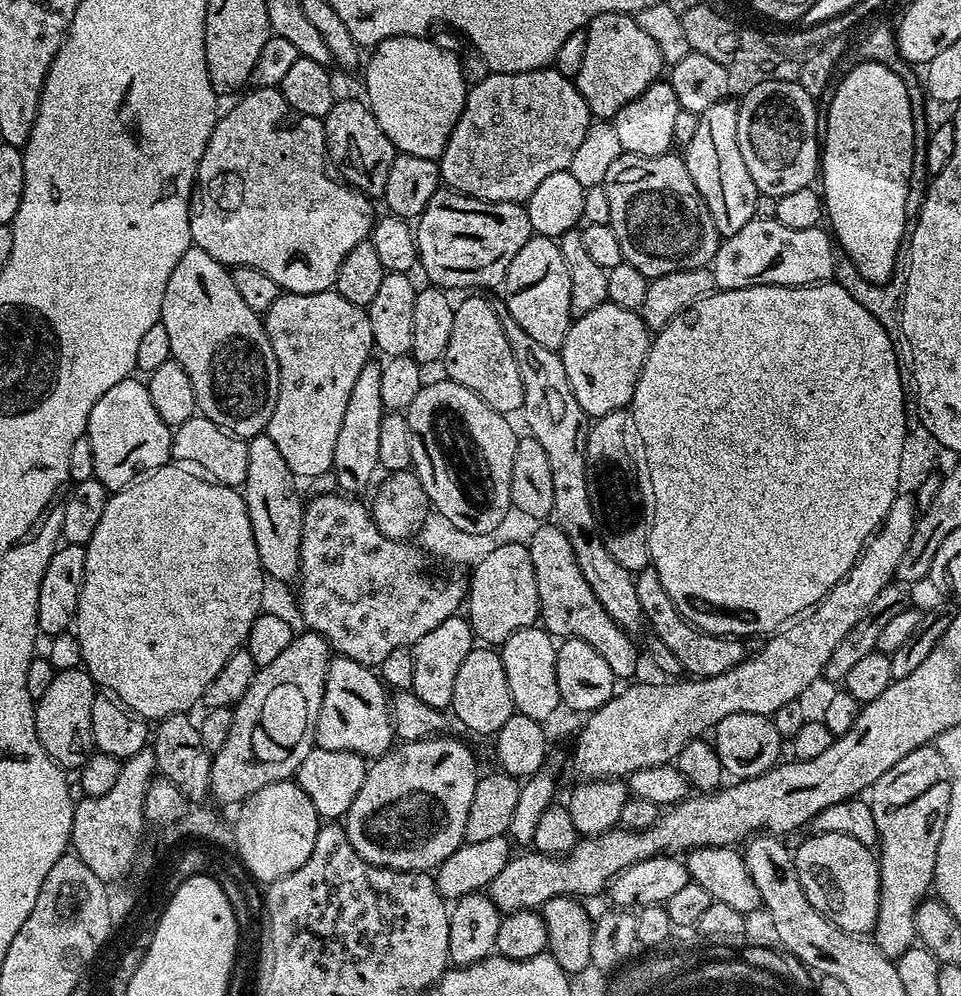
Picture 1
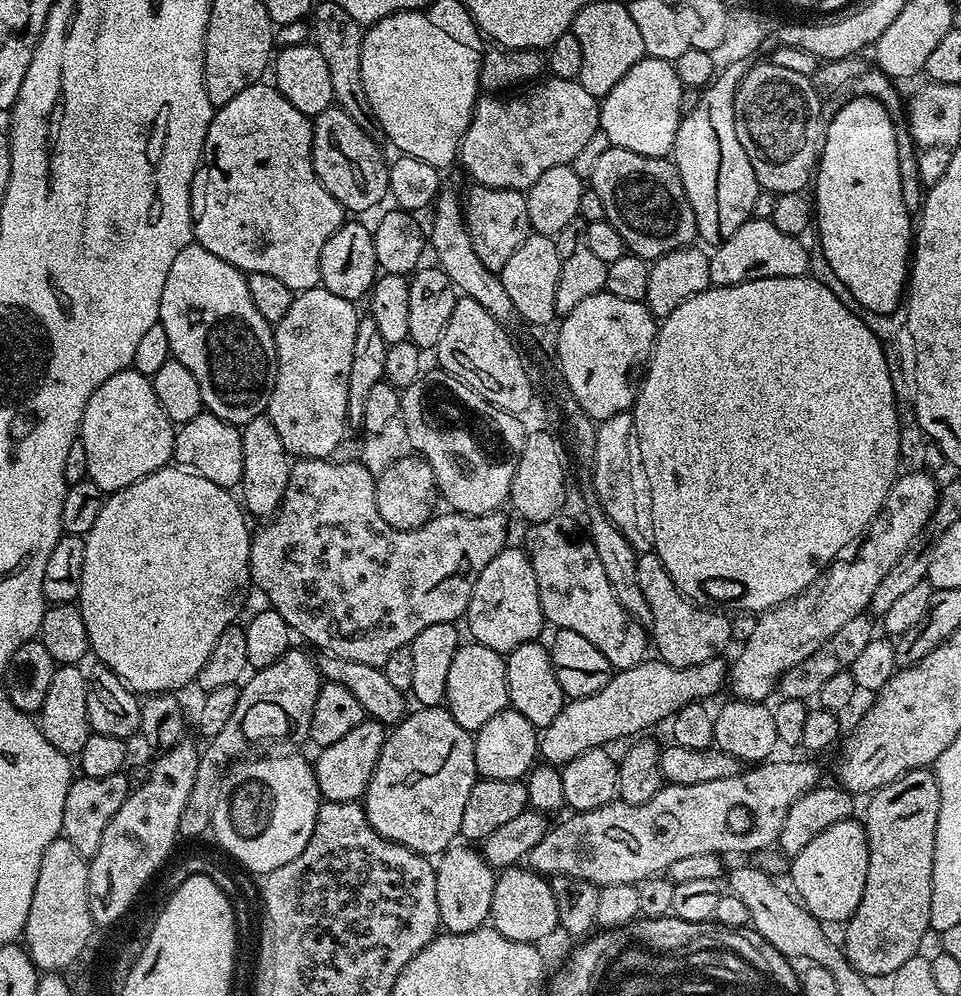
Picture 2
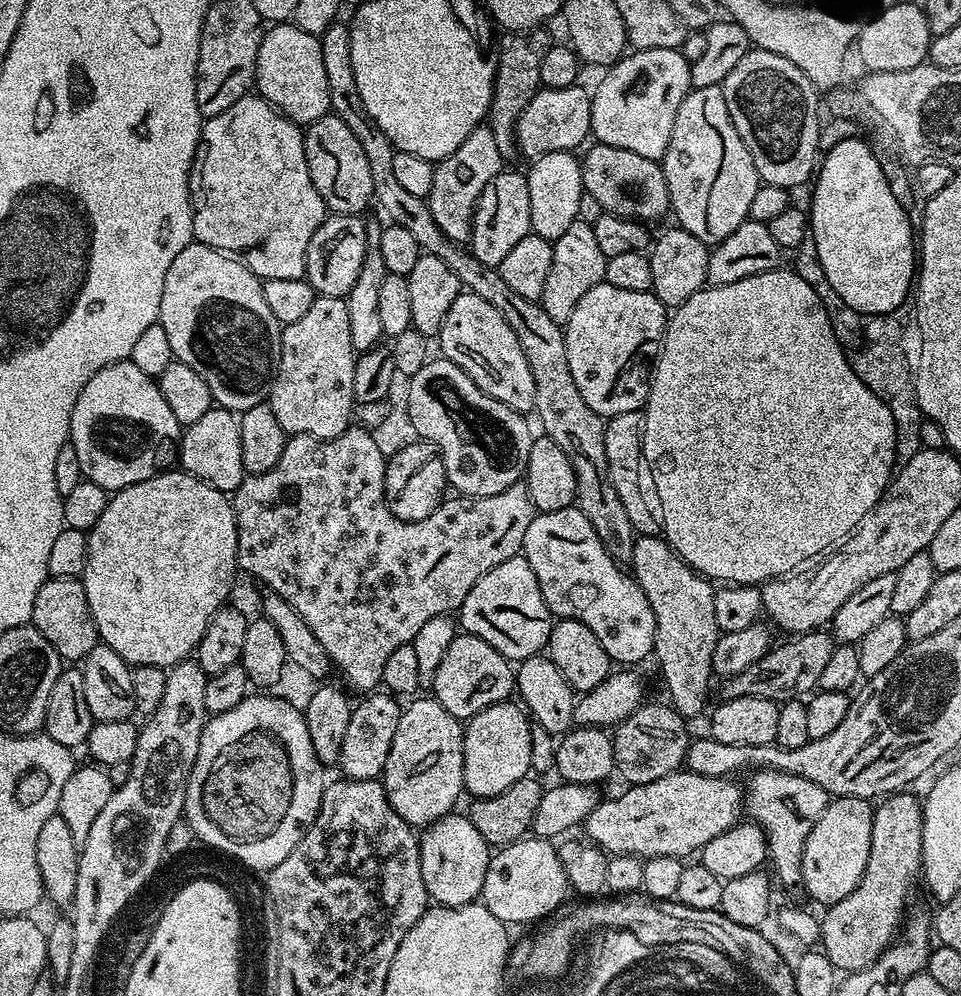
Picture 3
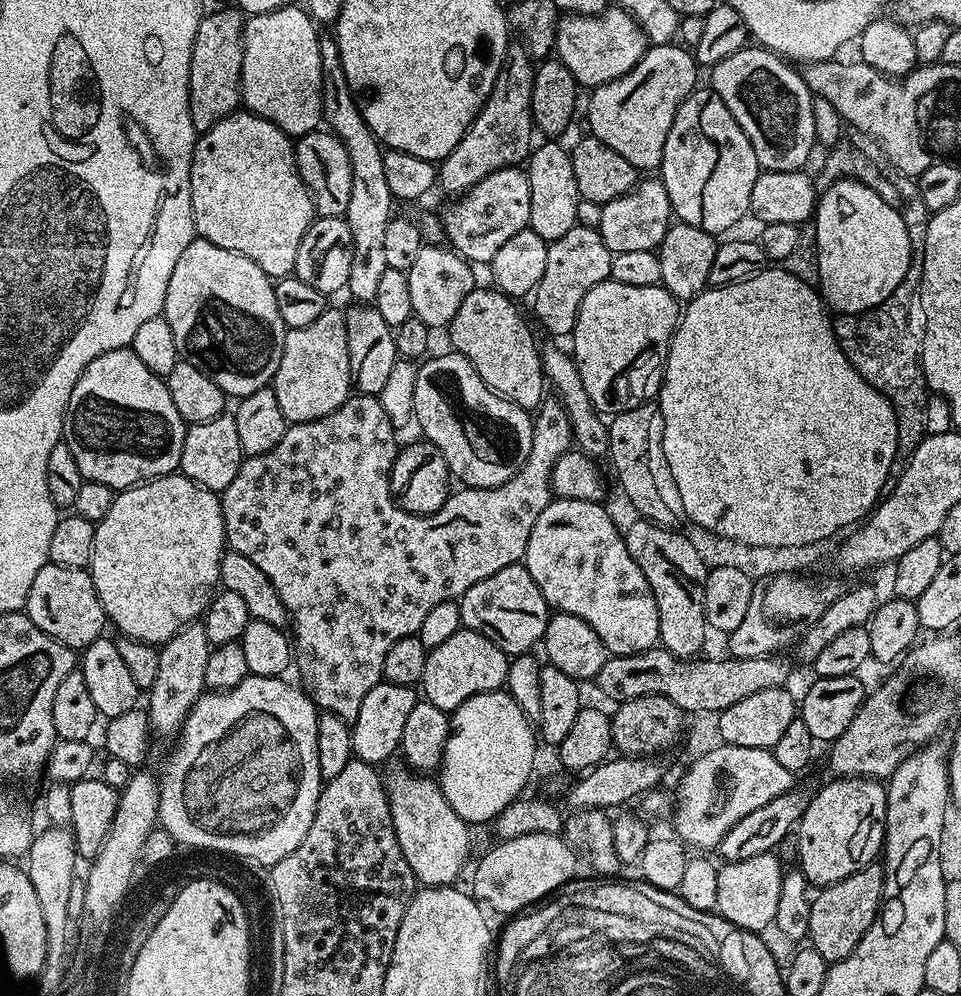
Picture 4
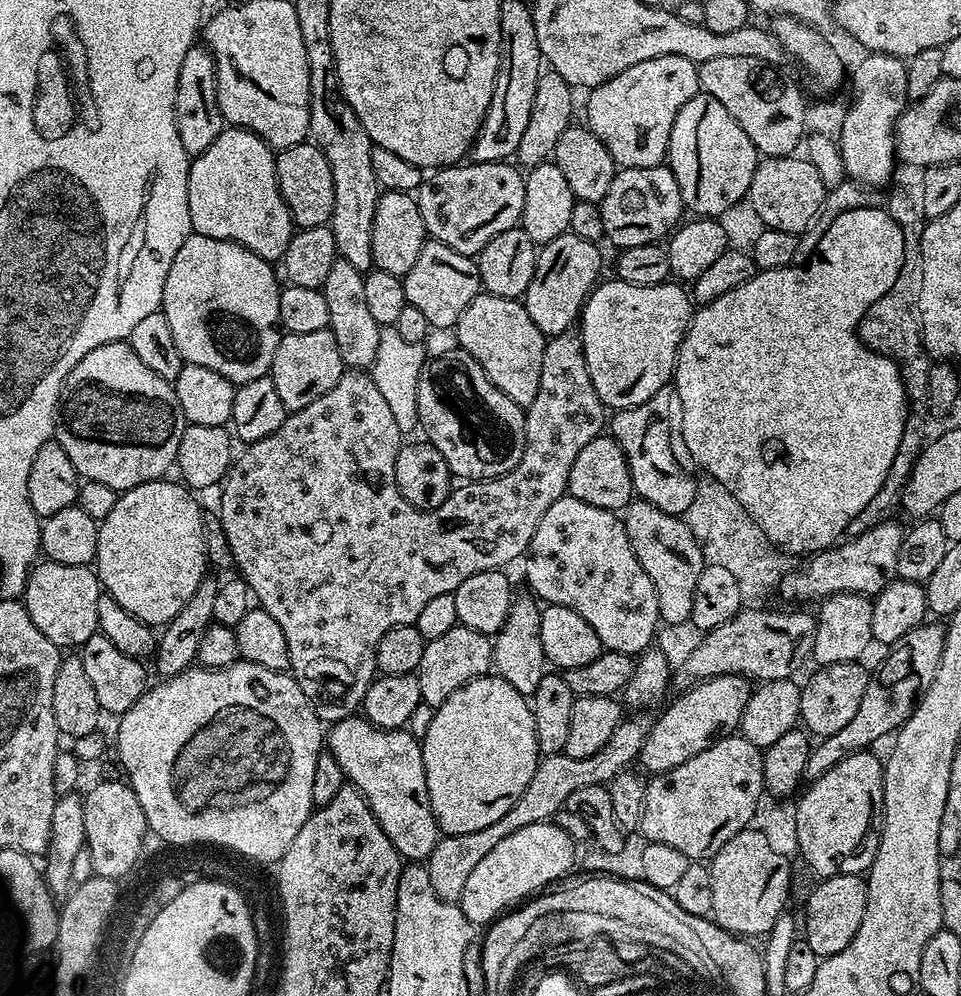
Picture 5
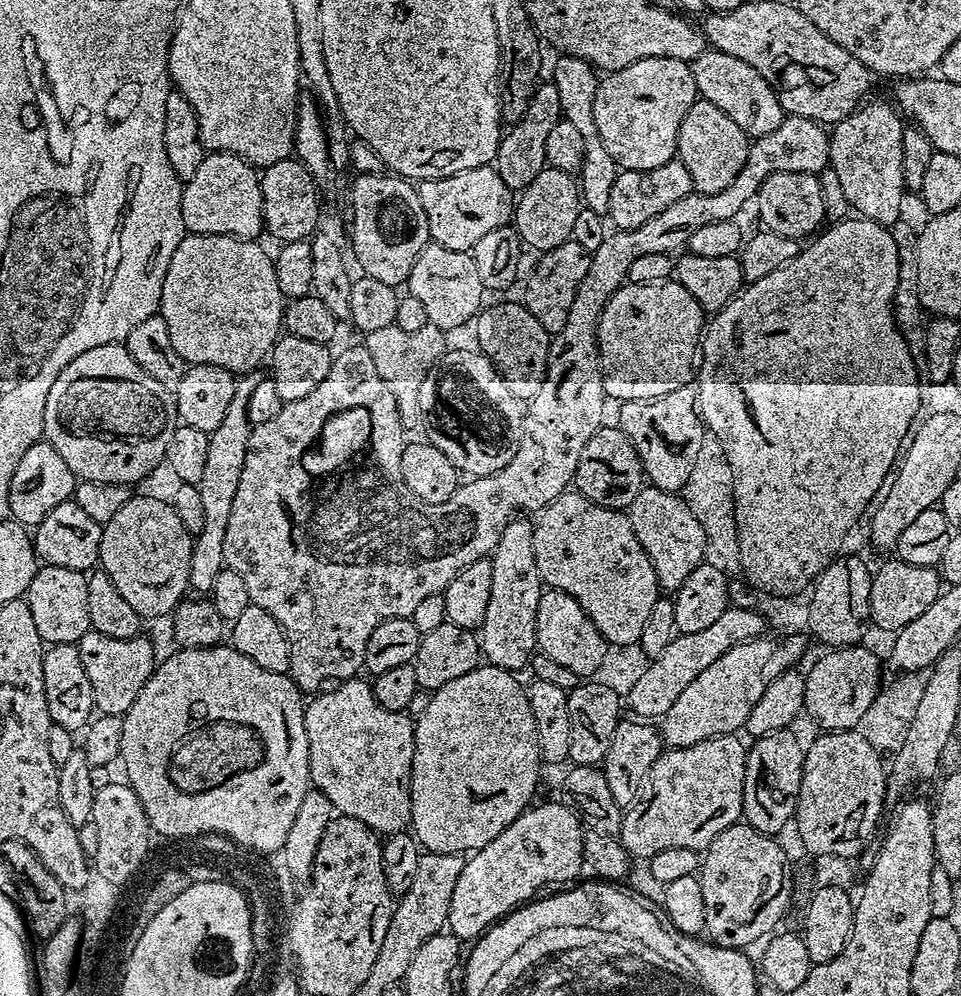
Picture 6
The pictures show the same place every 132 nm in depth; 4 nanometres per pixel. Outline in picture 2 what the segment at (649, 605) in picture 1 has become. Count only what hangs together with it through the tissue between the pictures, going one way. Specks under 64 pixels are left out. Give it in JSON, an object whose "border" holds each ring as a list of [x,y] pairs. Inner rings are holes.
{"border":[[[655,551],[639,553],[636,565],[638,586],[642,586],[642,595],[646,597],[646,602],[650,602],[650,614],[654,614],[650,640],[655,651],[656,648],[660,651],[657,652],[659,659],[675,668],[689,668],[721,655],[725,651],[723,648],[733,643],[731,619],[720,613],[723,611],[693,604],[687,596],[683,596]]]}

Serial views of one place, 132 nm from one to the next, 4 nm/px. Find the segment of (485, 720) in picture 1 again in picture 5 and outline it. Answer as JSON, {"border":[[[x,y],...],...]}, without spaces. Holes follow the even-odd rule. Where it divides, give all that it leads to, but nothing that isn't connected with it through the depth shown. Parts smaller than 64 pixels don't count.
{"border":[[[463,626],[446,630],[442,638],[427,641],[422,650],[422,662],[414,673],[420,683],[421,701],[435,710],[442,702],[446,702],[446,698],[450,698],[450,694],[454,694],[454,690],[466,686],[466,682],[489,675],[492,667],[493,641],[485,633]]]}

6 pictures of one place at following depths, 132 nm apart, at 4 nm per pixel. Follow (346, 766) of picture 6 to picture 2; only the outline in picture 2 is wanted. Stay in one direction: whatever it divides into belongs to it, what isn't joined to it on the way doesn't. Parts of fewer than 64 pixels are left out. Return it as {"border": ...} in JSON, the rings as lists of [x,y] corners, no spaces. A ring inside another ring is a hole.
{"border":[[[449,847],[435,865],[438,914],[448,932],[473,932],[489,919],[497,873],[475,847],[456,847]]]}

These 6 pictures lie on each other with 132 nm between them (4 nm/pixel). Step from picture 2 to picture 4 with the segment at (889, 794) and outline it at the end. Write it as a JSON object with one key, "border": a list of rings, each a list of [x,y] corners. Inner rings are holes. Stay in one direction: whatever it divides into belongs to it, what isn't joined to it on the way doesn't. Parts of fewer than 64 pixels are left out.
{"border":[[[873,862],[867,868],[850,874],[850,878],[819,889],[815,896],[811,901],[807,934],[810,947],[818,950],[818,954],[830,962],[845,960],[852,955],[860,939],[880,915],[880,905],[884,899],[884,869],[879,863]]]}

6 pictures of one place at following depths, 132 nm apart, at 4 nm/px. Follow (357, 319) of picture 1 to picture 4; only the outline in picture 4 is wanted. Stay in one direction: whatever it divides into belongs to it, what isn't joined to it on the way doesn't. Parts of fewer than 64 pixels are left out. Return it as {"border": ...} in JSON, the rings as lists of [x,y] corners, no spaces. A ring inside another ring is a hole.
{"border":[[[325,307],[324,312],[319,314],[310,326],[302,326],[300,329],[290,328],[285,331],[282,362],[278,362],[278,370],[270,387],[277,396],[279,409],[282,410],[289,425],[321,420],[334,414],[338,406],[347,402],[353,386],[350,378],[350,350],[346,346],[346,322],[341,309]]]}

